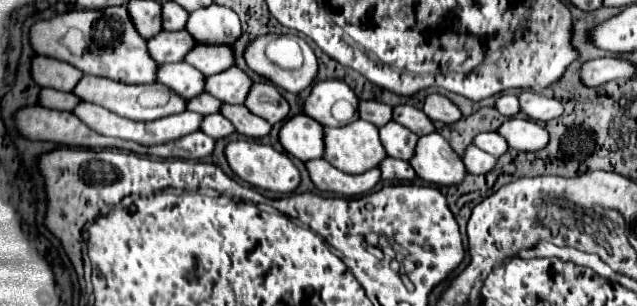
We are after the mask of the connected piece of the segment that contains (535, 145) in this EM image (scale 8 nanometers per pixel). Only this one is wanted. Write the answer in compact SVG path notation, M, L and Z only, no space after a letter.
M513 117L505 121L499 127L499 133L507 139L509 147L517 151L539 151L549 143L547 129L525 117Z

